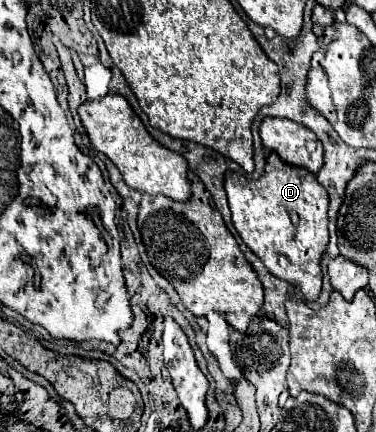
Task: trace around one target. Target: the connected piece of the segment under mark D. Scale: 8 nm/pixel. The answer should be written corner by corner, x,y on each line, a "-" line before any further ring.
269,153
265,173
255,181
227,171
225,191
233,213
233,227
243,243
249,245
275,277
295,285
307,301
315,301
321,291
321,255
329,243
329,199
315,175
303,167
285,163
277,153

